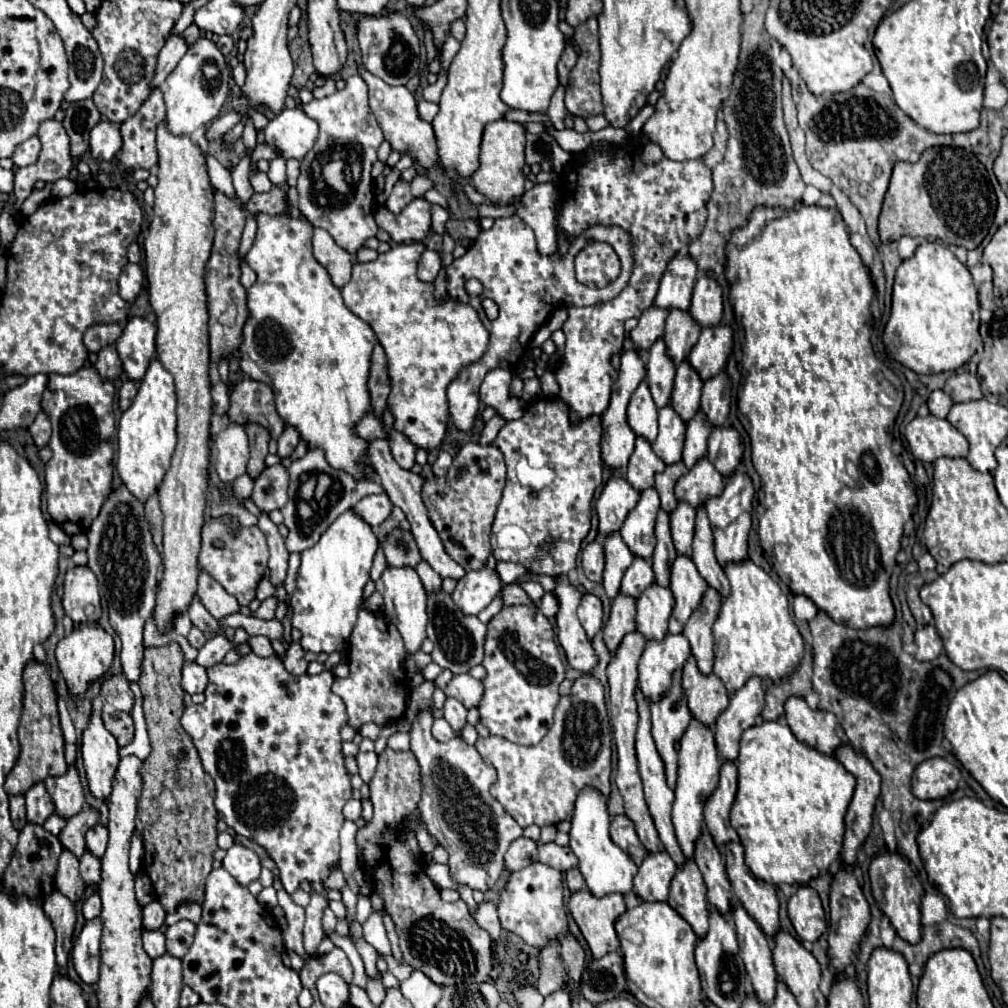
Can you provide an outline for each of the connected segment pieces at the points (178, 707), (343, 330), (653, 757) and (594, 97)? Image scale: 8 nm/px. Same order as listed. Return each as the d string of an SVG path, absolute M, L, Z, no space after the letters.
M170 642L160 648L150 646L150 648L146 648L146 658L142 664L142 678L138 682L140 690L144 694L144 714L146 714L146 722L148 722L152 754L144 760L144 768L142 768L144 788L142 788L142 798L138 802L136 828L142 832L142 838L144 838L142 870L150 876L156 898L158 898L158 902L162 902L166 912L174 912L182 902L188 902L188 900L202 904L206 876L212 870L212 854L218 848L214 780L204 772L198 750L192 744L192 738L180 726L180 716L184 710L184 702L182 702L184 690L180 686L182 664L184 664L184 654L176 642Z
M258 212L256 214L256 220L258 220L258 232L256 232L256 238L254 238L254 244L250 248L250 252L246 254L246 264L256 272L256 282L246 290L248 294L248 320L242 328L242 344L238 348L238 358L240 358L240 368L244 374L248 374L250 378L254 380L260 380L260 382L266 382L274 394L276 394L276 410L278 414L284 418L286 424L290 426L298 426L298 432L302 434L304 440L308 440L308 446L318 446L326 452L326 460L330 462L330 466L338 468L338 470L346 470L348 474L352 474L356 480L358 474L354 474L354 470L350 470L350 458L354 458L354 454L362 454L362 438L354 438L354 422L358 422L358 418L366 416L366 412L370 412L370 394L368 394L368 370L370 370L370 358L372 358L372 348L376 344L376 334L374 330L362 320L358 318L352 310L346 308L344 300L342 300L342 294L340 290L330 282L330 276L326 274L326 270L318 264L318 260L312 256L312 232L314 232L314 226L310 226L310 222L302 220L302 218L296 218L288 212L284 214L276 214L276 216L270 216L270 214L264 214L264 212Z
M636 690L636 702L638 702L638 714L640 714L640 722L638 722L638 732L636 732L636 756L638 756L638 770L640 770L640 778L644 782L644 794L646 794L646 802L650 808L650 814L654 818L656 830L660 834L662 844L666 846L666 852L674 858L674 862L678 866L682 866L684 862L684 854L678 846L676 834L674 834L674 826L672 826L672 804L674 804L674 790L670 790L666 786L666 776L664 776L664 762L654 746L654 738L650 734L650 708L648 708L648 700L642 694L642 690Z
M588 18L580 26L574 28L574 40L580 48L580 58L576 66L568 74L568 88L566 88L564 103L566 110L574 116L586 118L586 116L598 115L604 112L602 104L602 94L600 94L600 76L598 76L598 66L600 66L600 44L598 44L598 22L596 18Z

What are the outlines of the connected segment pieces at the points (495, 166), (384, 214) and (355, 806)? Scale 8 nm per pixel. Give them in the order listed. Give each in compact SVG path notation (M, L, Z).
M498 120L486 126L484 130L484 138L482 138L482 150L480 150L480 168L478 172L474 172L474 176L470 178L472 186L486 196L492 204L498 206L506 206L514 200L518 200L520 196L524 196L524 182L526 176L522 172L524 168L524 128L518 122L506 122L506 120Z
M414 198L398 216L388 208L380 208L376 212L376 224L384 228L396 244L420 242L430 234L432 204L426 198Z
M348 800L346 806L344 806L344 816L348 820L356 822L362 816L362 804L360 804L360 800Z

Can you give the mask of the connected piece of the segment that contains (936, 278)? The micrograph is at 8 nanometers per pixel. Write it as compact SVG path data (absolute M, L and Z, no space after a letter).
M922 242L916 248L914 256L898 266L894 278L890 318L883 335L885 349L894 360L914 370L916 374L958 370L983 346L979 333L980 323L978 292L972 276L968 268L946 246L942 246L940 242Z

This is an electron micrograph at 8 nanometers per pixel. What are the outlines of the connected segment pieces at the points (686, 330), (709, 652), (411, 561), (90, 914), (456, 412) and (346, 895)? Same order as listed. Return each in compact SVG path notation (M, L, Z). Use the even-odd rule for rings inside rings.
M672 308L668 318L666 318L666 344L668 344L668 354L670 358L680 364L692 350L692 346L698 340L702 326L692 318L690 312Z
M708 588L700 606L692 612L690 620L684 626L686 638L690 640L692 646L692 654L696 656L698 668L704 674L712 672L714 666L714 636L712 636L712 624L714 618L718 616L718 606L720 606L722 598L714 588Z
M400 528L388 534L384 542L384 552L390 566L416 566L422 560L414 536Z
M94 892L94 894L84 902L84 908L82 908L84 918L86 918L86 920L96 918L96 916L100 916L100 910L102 910L102 902L100 902L98 892Z
M518 216L496 218L494 226L490 230L480 232L476 242L468 248L468 252L462 258L454 260L454 264L448 268L448 294L454 294L454 298L462 298L462 302L470 302L478 310L484 326L490 332L488 352L476 364L462 370L462 374L448 386L450 418L452 418L454 426L462 432L468 432L472 428L472 424L478 416L478 410L480 410L478 388L480 388L486 372L490 372L494 368L514 370L520 364L524 350L528 348L532 336L550 318L550 314L558 308L558 304L560 306L562 304L592 306L598 302L608 302L610 298L618 296L626 288L626 282L630 278L630 266L632 266L632 240L624 230L618 230L616 226L608 226L608 228L594 226L594 230L586 230L586 234L582 234L580 238L576 238L572 242L566 258L560 258L558 254L554 254L554 258L542 256L536 250L534 232ZM586 242L606 242L614 248L614 252L620 258L620 264L622 264L620 276L604 288L590 288L590 286L578 282L574 276L574 258L586 246ZM470 278L478 278L484 284L482 296L470 298L466 294L464 284ZM484 298L494 300L498 306L498 318L492 322L488 320L488 316L482 308Z
M348 886L342 890L342 902L344 902L346 910L348 910L346 920L348 920L348 922L350 922L350 920L354 920L354 916L356 916L356 894L354 894Z

